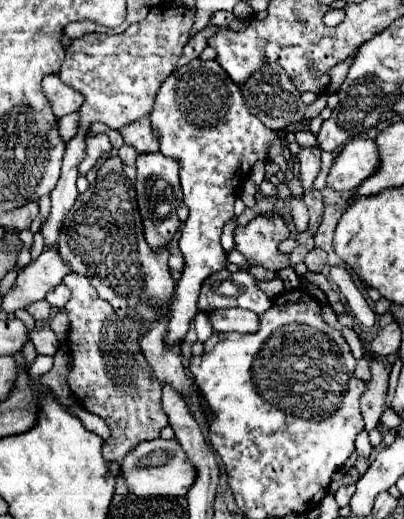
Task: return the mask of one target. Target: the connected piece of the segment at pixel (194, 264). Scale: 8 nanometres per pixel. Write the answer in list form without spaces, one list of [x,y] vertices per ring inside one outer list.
[[[194,58],[190,64],[172,72],[160,86],[150,122],[160,140],[160,152],[174,158],[180,166],[184,204],[190,210],[180,236],[184,270],[170,304],[166,332],[166,344],[176,346],[184,342],[190,322],[198,314],[196,302],[202,282],[228,264],[226,252],[220,246],[220,234],[224,224],[234,216],[234,200],[238,198],[240,182],[258,160],[268,158],[266,150],[276,140],[276,134],[248,112],[240,88],[218,62],[202,62],[200,58]]]

